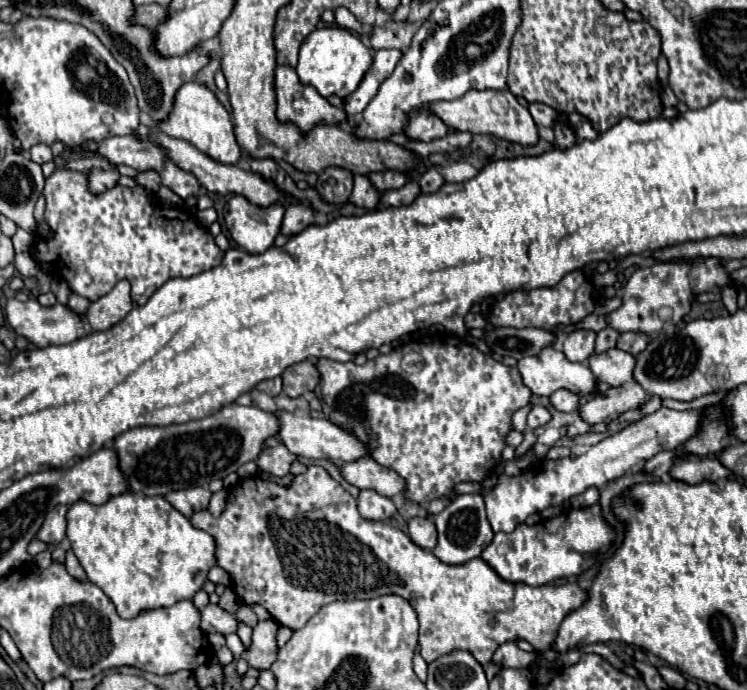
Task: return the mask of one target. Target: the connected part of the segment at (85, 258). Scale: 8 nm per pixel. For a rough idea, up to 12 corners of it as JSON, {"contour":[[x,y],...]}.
{"contour":[[46,179],[36,259],[90,301],[144,305],[224,251],[142,187]]}

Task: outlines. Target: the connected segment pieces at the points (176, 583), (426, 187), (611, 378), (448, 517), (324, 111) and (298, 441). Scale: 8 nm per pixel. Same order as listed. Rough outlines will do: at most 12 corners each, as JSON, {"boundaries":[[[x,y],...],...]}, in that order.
{"boundaries":[[[164,497],[76,501],[68,539],[124,619],[192,599],[216,539]],[[436,167],[418,177],[422,193],[436,193],[444,177]],[[610,349],[588,359],[600,381],[616,387],[632,381],[636,357]],[[480,491],[436,515],[434,555],[448,565],[480,557],[494,531]],[[292,67],[276,69],[278,119],[310,131],[338,125],[344,109],[298,81]],[[276,411],[274,435],[294,455],[332,463],[368,457],[328,419]]]}

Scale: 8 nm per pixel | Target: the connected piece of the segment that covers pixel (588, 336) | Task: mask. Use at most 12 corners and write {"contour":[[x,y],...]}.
{"contour":[[578,329],[562,351],[570,361],[586,361],[594,351],[594,331]]}

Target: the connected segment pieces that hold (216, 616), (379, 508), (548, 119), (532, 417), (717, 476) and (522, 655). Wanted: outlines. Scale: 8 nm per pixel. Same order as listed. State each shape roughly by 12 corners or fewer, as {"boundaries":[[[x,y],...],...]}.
{"boundaries":[[[218,605],[202,609],[204,633],[236,633],[238,621]],[[360,491],[358,509],[364,519],[386,521],[396,515],[388,497]],[[528,103],[538,127],[552,127],[556,111],[544,103]],[[534,405],[528,413],[528,429],[546,425],[552,415],[546,407]],[[716,457],[676,461],[672,477],[686,483],[722,481],[730,477]],[[516,643],[496,649],[492,661],[500,667],[524,669],[538,659],[526,653]]]}

